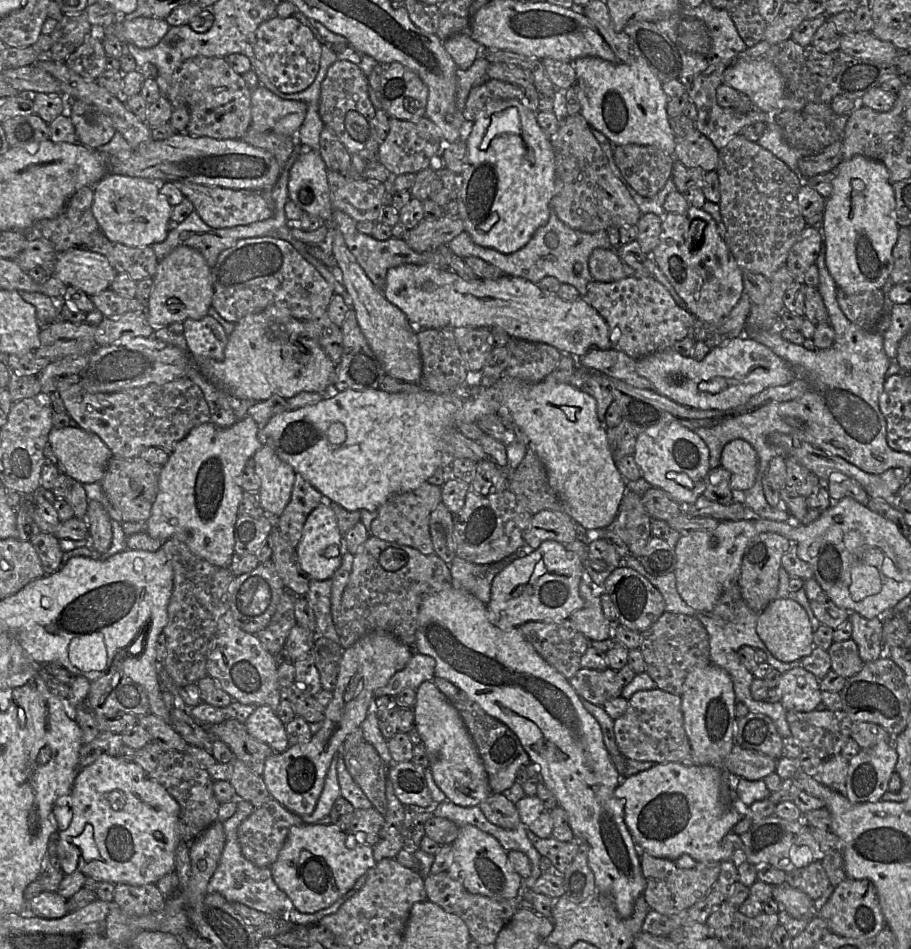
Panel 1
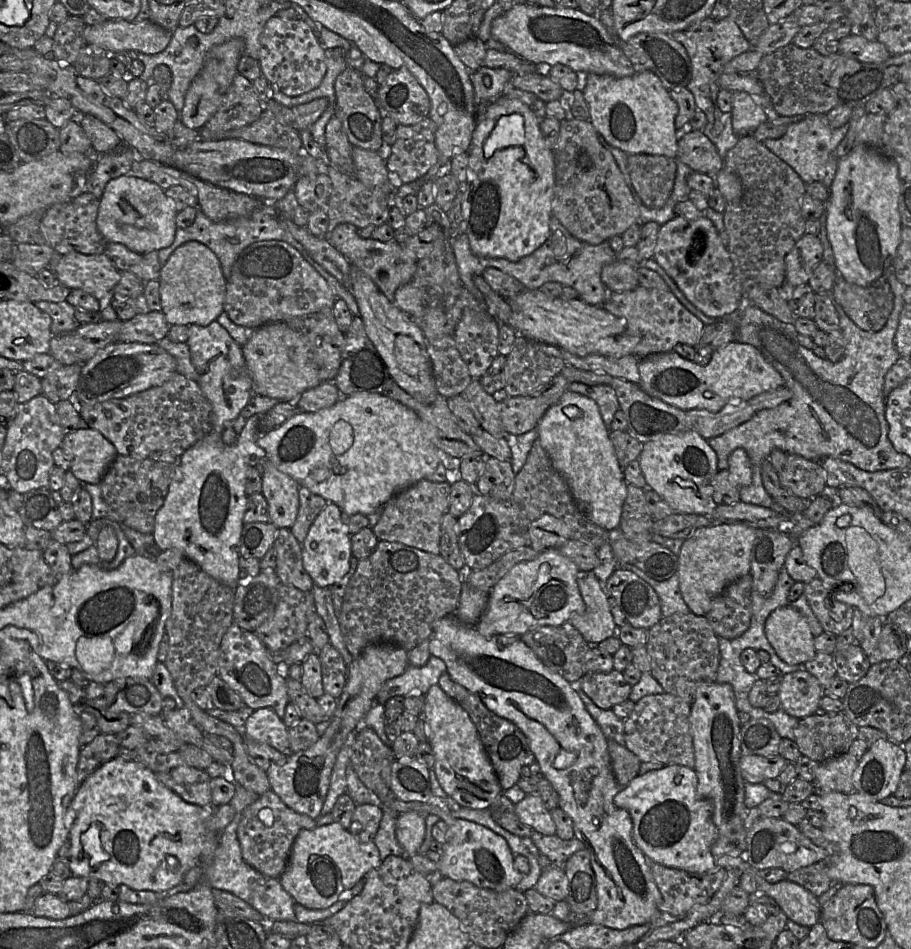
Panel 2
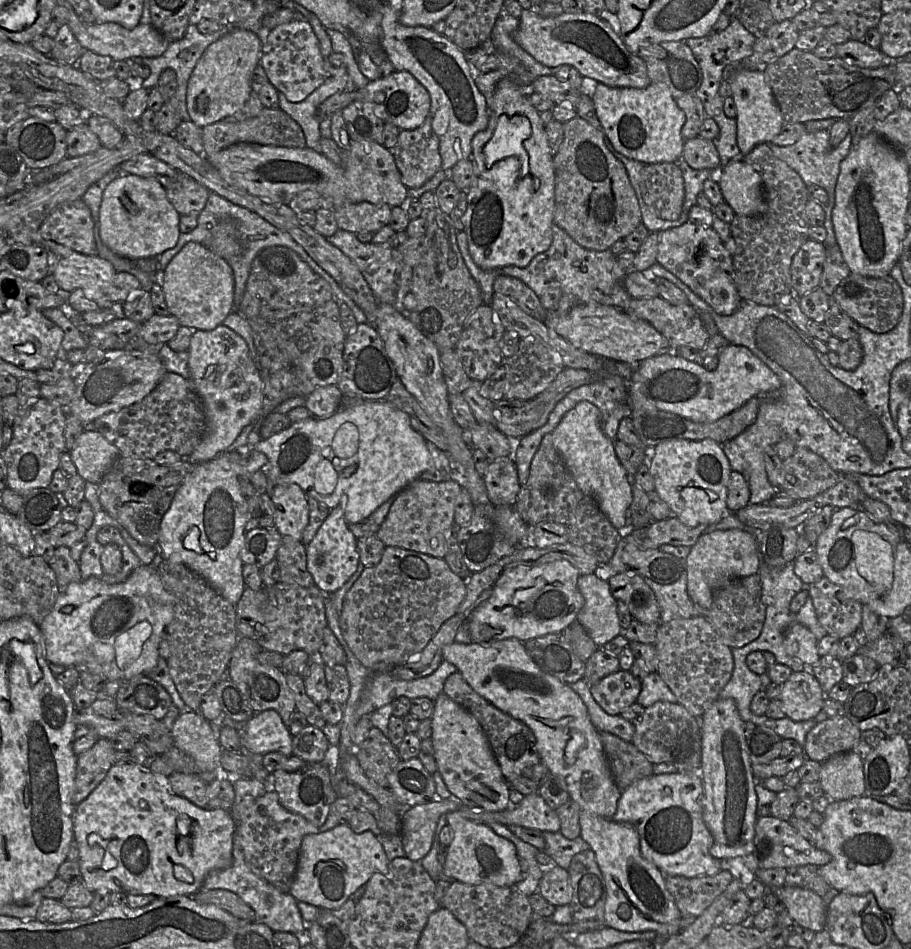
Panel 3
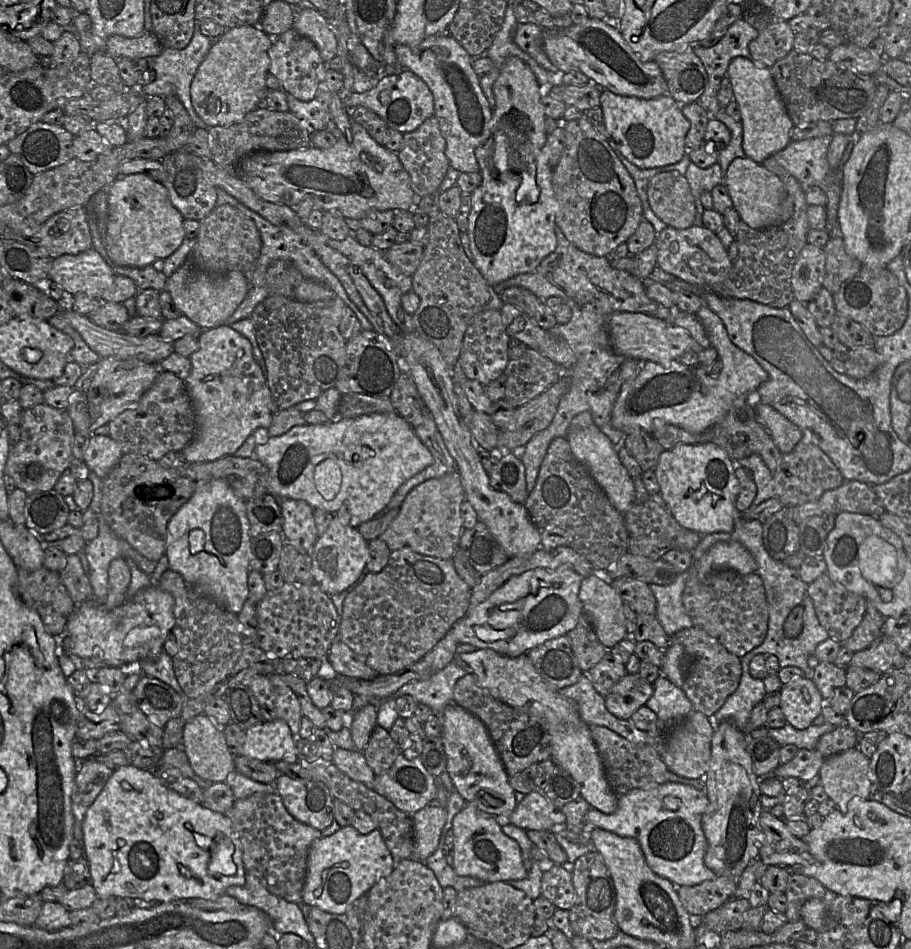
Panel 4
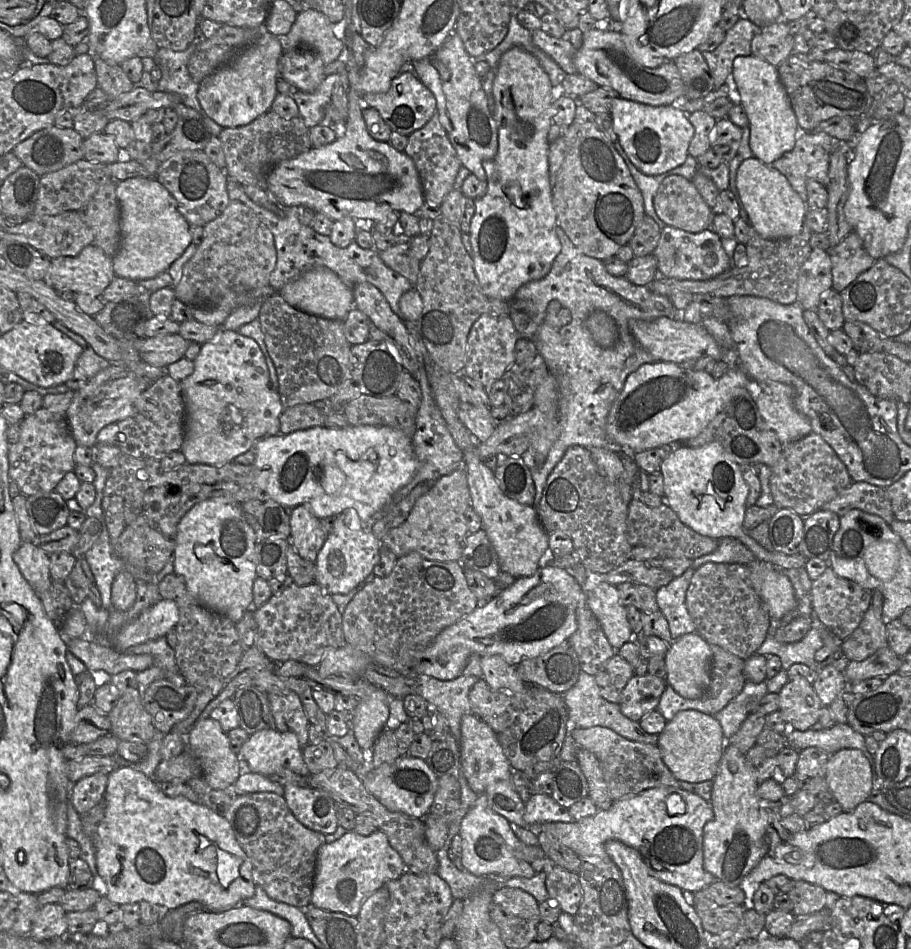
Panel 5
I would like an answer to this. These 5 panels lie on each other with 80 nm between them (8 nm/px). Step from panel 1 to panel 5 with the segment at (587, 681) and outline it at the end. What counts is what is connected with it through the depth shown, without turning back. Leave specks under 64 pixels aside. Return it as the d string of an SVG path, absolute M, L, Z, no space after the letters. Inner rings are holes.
M650 674L634 675L624 687L619 702L624 716L639 721L650 711L656 710L668 682Z

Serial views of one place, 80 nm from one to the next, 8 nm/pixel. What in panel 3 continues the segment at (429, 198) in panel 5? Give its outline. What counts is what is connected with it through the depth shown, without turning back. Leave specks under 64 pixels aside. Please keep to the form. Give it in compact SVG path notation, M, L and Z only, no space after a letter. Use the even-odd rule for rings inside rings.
M430 113L418 128L401 130L396 146L390 151L408 189L421 187L441 170L439 136L432 128Z

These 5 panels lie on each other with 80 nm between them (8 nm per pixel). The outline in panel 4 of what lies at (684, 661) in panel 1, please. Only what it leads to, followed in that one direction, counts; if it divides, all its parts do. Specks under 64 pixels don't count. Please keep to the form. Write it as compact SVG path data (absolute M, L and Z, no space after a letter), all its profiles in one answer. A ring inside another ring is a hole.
M696 626L680 630L669 637L671 644L681 644L689 659L685 681L681 687L694 711L713 716L737 689L741 674L741 658L729 652L715 638Z

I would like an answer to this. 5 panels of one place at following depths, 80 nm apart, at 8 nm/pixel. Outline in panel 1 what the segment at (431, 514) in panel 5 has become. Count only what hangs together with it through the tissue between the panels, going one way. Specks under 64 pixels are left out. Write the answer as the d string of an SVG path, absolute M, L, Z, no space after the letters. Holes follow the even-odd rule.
M424 481L414 490L390 497L377 509L377 517L371 523L371 534L385 541L415 548L424 555L434 554L429 519L431 512L442 502L441 487Z

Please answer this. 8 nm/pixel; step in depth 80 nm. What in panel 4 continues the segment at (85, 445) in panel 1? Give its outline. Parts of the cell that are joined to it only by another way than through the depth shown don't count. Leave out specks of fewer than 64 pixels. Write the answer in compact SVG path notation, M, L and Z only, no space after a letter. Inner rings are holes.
M91 435L83 454L83 461L91 472L104 478L119 462L123 452L110 436Z

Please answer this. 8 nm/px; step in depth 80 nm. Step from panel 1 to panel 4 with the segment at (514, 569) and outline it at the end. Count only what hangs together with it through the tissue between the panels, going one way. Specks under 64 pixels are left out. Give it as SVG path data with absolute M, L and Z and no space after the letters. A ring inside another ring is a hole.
M560 565L556 569L535 568L512 576L493 592L490 597L475 608L469 608L466 615L451 627L458 643L471 644L477 649L492 649L509 657L526 655L532 648L548 640L567 635L575 628L583 613L579 590L582 577L570 566Z

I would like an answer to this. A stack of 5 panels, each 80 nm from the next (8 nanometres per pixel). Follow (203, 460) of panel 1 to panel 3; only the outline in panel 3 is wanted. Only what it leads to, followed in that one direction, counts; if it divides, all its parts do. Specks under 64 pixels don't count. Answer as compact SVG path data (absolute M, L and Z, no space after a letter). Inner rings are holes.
M259 415L250 423L254 423L254 430L249 435L247 445L196 464L175 493L170 508L163 516L157 543L158 552L162 553L164 560L187 566L234 605L246 587L242 575L242 552L245 547L248 498L241 490L239 474L241 465L245 465L247 459L250 464L267 466L266 455L252 449L260 441L263 420L263 415Z

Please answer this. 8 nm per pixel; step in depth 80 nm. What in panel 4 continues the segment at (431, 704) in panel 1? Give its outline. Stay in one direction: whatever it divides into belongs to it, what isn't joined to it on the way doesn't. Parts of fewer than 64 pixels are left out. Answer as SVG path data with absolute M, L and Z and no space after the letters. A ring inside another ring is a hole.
M452 703L443 711L441 737L447 756L446 772L456 790L467 803L474 803L480 811L494 816L502 826L508 824L507 817L514 811L518 803L515 799L515 791L509 783L510 776L507 774L483 722L459 705Z

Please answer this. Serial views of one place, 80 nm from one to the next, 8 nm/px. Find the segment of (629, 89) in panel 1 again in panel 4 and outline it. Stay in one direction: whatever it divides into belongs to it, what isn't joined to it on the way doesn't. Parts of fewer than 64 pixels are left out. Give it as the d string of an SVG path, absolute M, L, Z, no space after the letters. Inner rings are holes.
M603 89L600 97L605 125L618 144L621 153L642 169L673 165L686 154L685 137L690 122L682 112L682 106L669 94L654 99L622 96Z

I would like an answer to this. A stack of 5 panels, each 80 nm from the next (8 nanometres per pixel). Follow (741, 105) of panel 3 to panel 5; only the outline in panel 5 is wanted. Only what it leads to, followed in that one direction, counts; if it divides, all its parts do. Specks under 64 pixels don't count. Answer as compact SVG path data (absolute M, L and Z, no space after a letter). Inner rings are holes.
M738 56L733 61L732 75L741 105L749 119L749 146L755 158L771 165L796 143L799 125L776 66L755 56Z

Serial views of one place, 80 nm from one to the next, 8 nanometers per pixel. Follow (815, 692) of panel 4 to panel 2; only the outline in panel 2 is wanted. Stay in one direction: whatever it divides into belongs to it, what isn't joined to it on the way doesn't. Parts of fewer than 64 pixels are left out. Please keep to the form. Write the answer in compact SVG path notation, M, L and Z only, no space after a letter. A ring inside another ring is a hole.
M807 670L783 675L778 691L782 709L792 717L801 719L816 713L823 696L823 687Z

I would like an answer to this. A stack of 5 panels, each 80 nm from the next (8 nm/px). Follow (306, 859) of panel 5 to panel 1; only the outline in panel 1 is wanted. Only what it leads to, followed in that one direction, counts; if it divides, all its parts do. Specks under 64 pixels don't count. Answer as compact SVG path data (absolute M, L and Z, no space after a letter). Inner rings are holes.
M270 798L244 819L238 827L238 840L242 854L258 867L268 867L277 860L291 827L305 824L302 817Z

